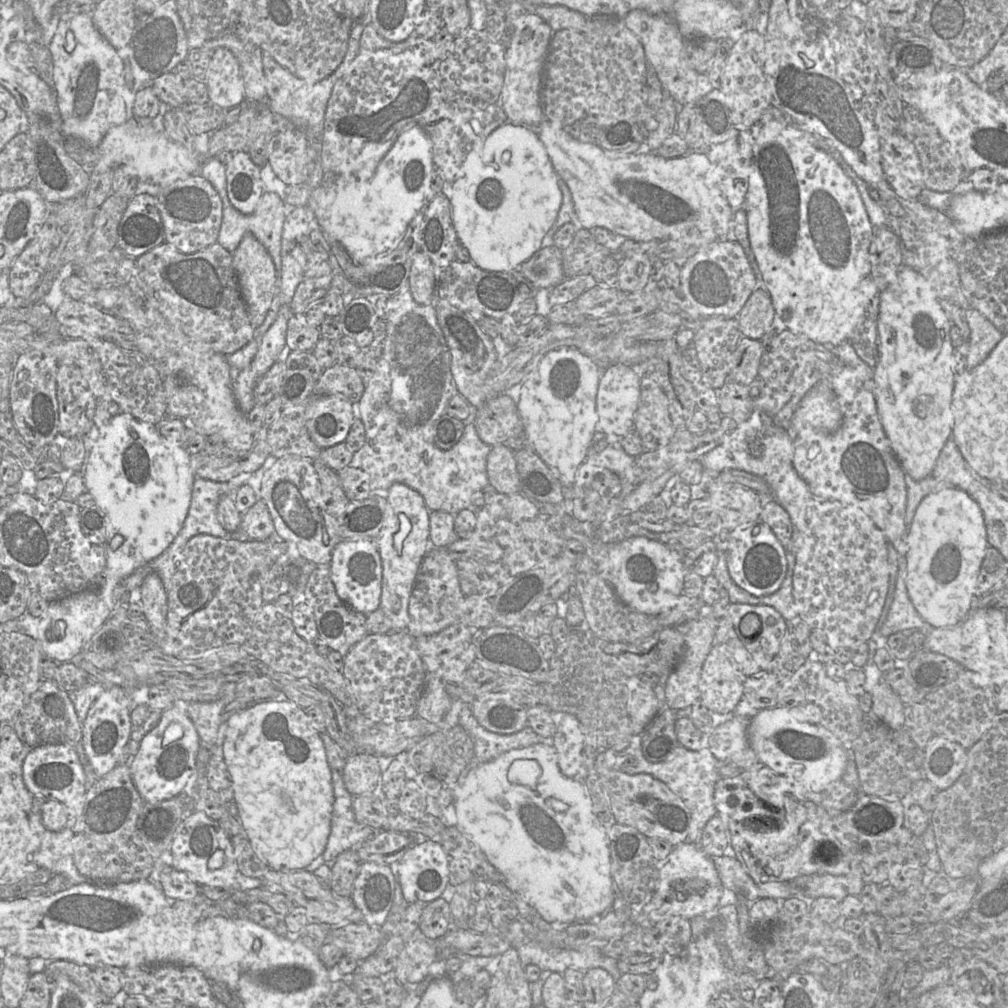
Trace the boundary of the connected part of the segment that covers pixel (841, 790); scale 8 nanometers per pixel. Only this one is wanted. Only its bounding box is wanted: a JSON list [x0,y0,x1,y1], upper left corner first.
[748,706,860,814]

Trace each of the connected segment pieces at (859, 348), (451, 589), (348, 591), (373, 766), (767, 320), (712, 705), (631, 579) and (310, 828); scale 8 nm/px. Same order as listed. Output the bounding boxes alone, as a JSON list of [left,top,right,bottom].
[[849,317,881,368],[407,547,465,638],[330,540,382,615],[343,752,381,797],[737,289,775,339],[700,643,744,713],[585,536,685,616],[208,698,334,871]]

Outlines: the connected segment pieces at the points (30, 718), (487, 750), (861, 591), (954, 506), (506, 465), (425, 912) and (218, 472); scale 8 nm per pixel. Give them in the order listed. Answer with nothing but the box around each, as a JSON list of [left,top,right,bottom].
[[11,680,100,790],[458,701,544,780],[712,493,889,650],[906,486,989,627],[487,444,520,494],[419,898,450,940],[191,425,271,482]]

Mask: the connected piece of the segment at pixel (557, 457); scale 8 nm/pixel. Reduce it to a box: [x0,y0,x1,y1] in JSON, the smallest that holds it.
[517,347,600,486]

